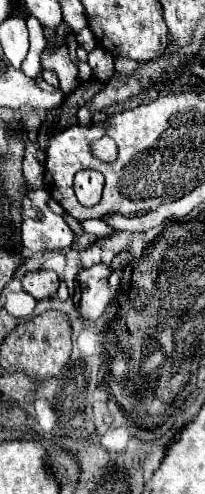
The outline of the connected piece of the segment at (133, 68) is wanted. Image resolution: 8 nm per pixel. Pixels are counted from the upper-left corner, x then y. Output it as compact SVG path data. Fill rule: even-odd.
M116 59L116 73L118 75L122 75L122 77L130 77L130 75L134 75L136 71L140 69L140 63L136 63L136 61L128 61L128 59Z

